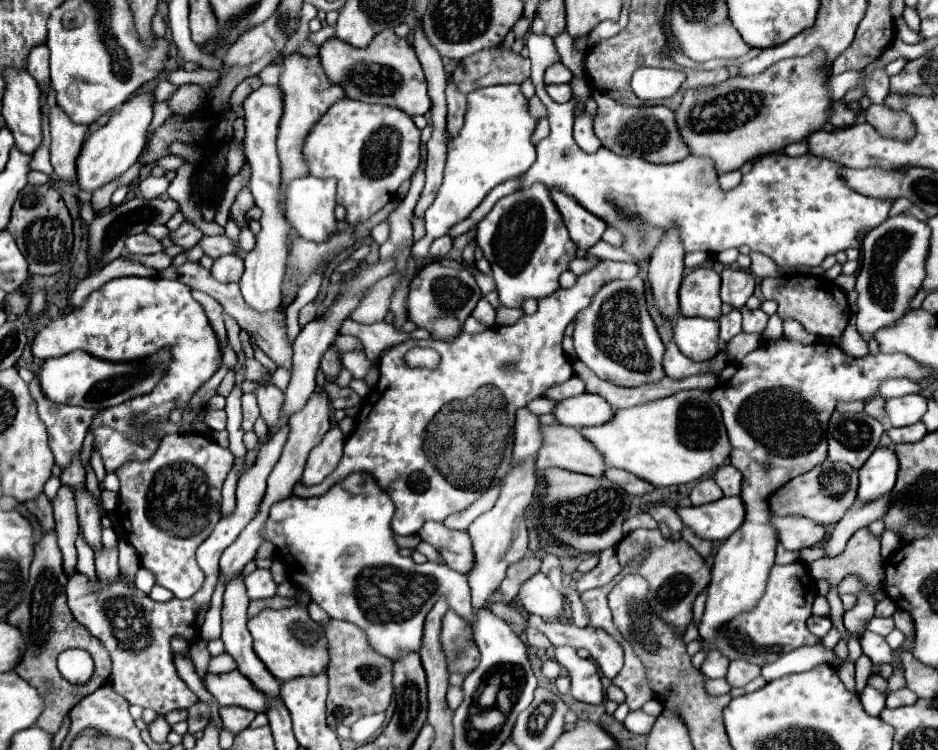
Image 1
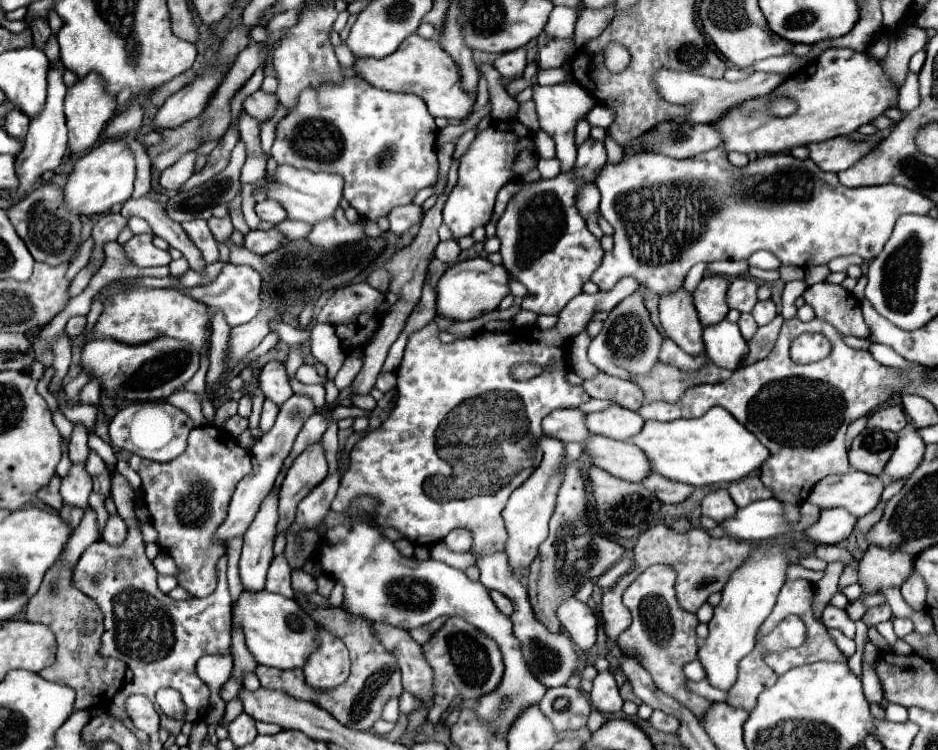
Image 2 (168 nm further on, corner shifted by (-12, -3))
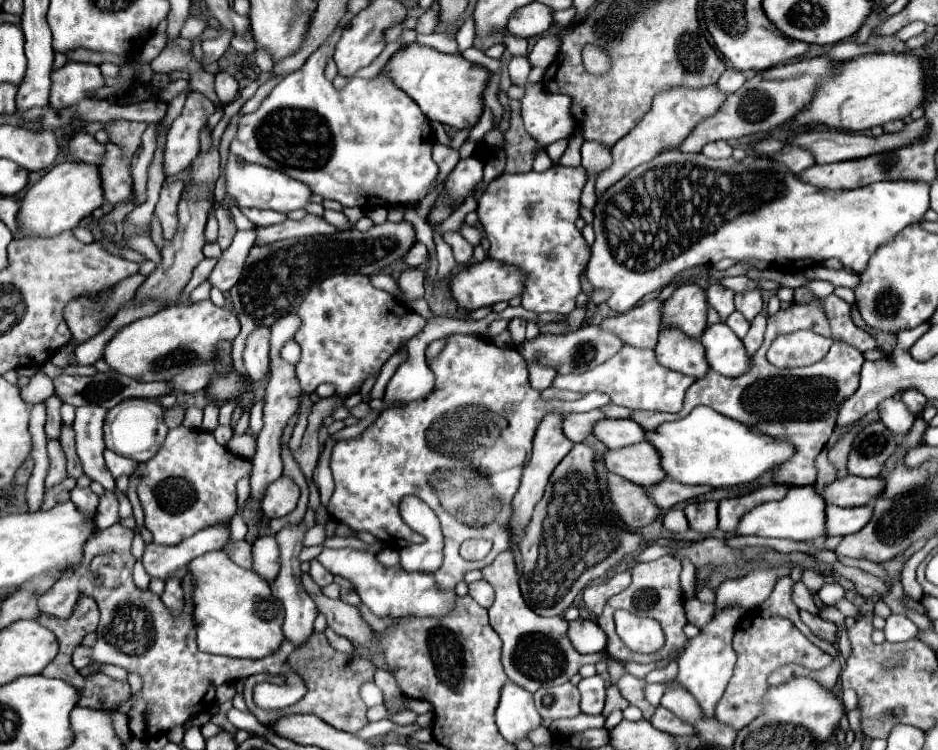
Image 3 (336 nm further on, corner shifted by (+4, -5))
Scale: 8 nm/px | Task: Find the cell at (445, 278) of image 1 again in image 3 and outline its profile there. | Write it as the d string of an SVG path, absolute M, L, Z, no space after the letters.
M484 259L482 263L466 265L460 273L452 275L450 279L450 293L454 301L466 311L474 311L480 307L492 307L498 301L510 301L512 297L520 295L522 289L524 289L524 277L520 277L520 269L498 263L496 259Z

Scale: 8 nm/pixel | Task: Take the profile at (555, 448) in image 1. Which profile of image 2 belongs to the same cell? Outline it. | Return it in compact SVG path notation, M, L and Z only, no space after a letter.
M590 435L584 443L584 449L590 453L596 467L626 481L640 483L652 471L648 457L644 451L638 451L632 441L616 441L602 435Z

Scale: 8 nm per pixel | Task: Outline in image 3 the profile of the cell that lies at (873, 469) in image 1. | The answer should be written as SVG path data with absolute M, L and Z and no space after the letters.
M898 397L882 401L878 413L880 421L888 427L888 431L892 431L898 437L906 435L914 425L914 417L908 413L908 409L904 409L904 403Z

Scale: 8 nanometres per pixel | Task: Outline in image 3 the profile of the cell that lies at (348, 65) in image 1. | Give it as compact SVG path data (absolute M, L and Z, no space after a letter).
M412 43L398 49L382 67L380 75L408 93L418 103L422 113L432 121L464 129L474 127L482 115L482 91L488 81L488 71L460 55L446 55L432 47Z

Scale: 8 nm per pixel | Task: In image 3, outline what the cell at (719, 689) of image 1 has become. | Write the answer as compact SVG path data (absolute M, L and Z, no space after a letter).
M648 685L646 687L646 699L652 703L652 705L656 705L658 707L658 703L660 703L660 699L662 699L662 695L664 695L664 689L668 689L668 685Z

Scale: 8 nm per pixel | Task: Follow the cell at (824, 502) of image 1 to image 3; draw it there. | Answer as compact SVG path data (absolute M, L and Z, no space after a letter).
M846 475L836 479L834 483L826 485L824 489L814 489L816 495L824 499L826 505L838 505L838 507L860 507L868 505L872 499L876 499L884 491L884 481L880 477L876 479L864 479L856 475Z

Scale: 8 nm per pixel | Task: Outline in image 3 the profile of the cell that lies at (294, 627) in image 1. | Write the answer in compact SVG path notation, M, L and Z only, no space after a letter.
M222 551L196 557L190 563L190 573L196 579L194 619L200 651L238 659L264 659L280 649L286 639L282 633L284 607L272 597L266 581L260 581L250 569L236 565Z

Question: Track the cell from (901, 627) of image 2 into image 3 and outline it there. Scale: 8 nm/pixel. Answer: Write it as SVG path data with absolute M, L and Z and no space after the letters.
M890 615L886 619L886 627L884 627L884 635L886 641L898 643L898 641L908 641L916 635L918 627L904 615Z

